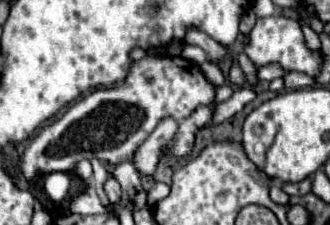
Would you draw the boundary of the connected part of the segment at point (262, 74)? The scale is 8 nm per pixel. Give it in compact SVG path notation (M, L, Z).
M267 65L267 67L259 67L259 79L261 81L271 81L275 77L283 77L285 71L279 65Z

